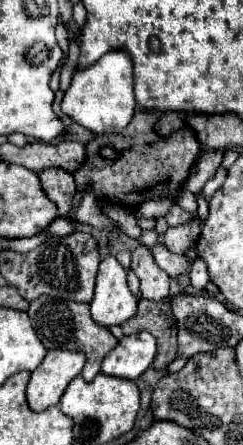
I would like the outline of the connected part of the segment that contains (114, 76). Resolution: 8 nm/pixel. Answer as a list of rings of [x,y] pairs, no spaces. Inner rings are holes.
[[[122,50],[108,52],[92,66],[76,70],[70,88],[64,92],[62,98],[62,112],[94,134],[122,132],[130,124],[134,108],[136,100],[132,92],[132,58],[128,52]]]

